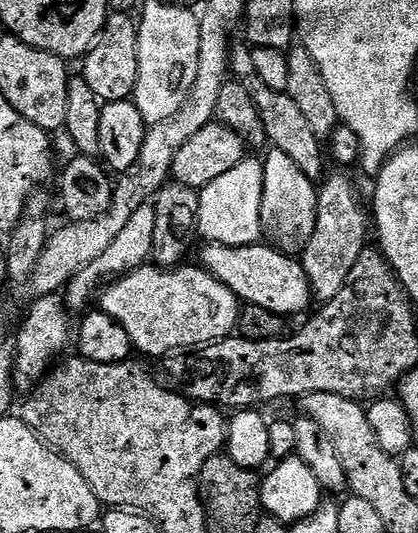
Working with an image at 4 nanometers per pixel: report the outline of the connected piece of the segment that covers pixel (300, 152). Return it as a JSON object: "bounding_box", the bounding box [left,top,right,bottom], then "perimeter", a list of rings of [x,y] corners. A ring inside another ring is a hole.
{"bounding_box":[230,42,328,184],"perimeter":[[[245,42],[233,44],[230,70],[233,78],[240,85],[244,85],[248,93],[252,93],[252,101],[256,101],[256,109],[260,113],[260,121],[264,121],[269,146],[280,153],[288,153],[296,169],[300,169],[300,173],[304,173],[304,177],[308,177],[310,183],[321,184],[327,174],[326,163],[328,164],[327,156],[324,154],[324,143],[316,137],[316,133],[312,133],[308,117],[304,117],[303,111],[296,106],[296,101],[292,101],[292,97],[288,97],[284,91],[268,89],[268,85],[264,85],[260,73],[256,73],[256,65],[252,62],[252,50]]]}

